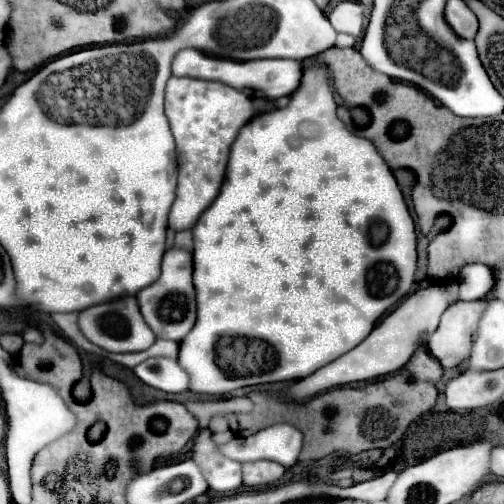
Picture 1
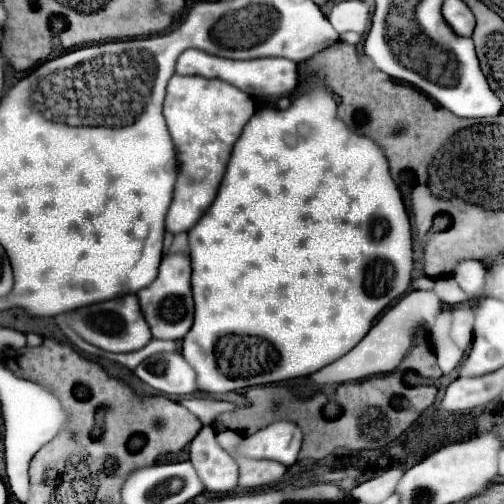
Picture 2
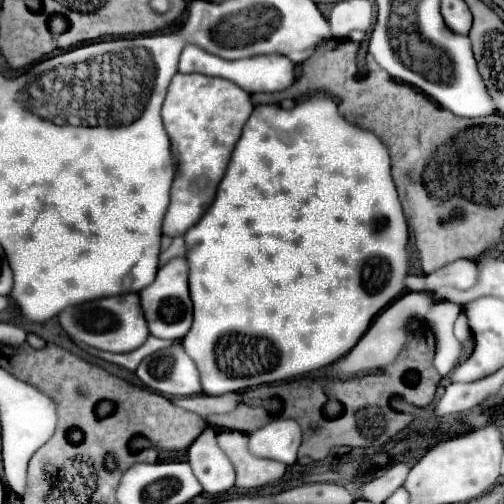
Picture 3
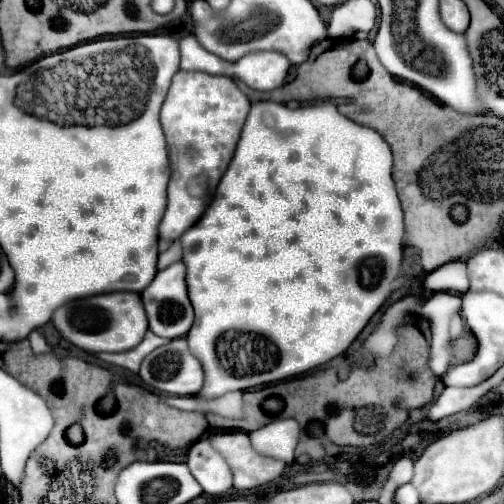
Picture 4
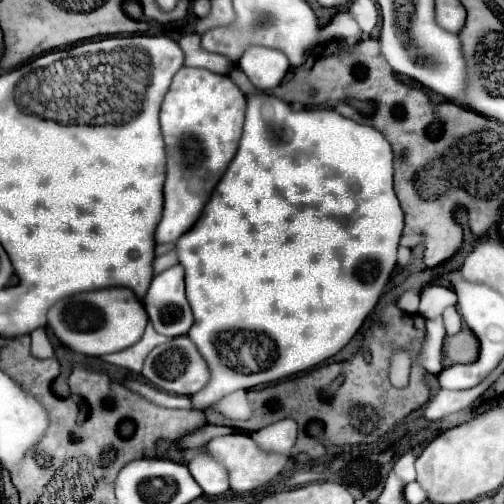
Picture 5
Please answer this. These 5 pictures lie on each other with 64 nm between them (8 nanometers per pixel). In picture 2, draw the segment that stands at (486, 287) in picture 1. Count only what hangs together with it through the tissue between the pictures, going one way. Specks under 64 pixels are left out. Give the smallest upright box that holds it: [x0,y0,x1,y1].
[452,260,486,294]

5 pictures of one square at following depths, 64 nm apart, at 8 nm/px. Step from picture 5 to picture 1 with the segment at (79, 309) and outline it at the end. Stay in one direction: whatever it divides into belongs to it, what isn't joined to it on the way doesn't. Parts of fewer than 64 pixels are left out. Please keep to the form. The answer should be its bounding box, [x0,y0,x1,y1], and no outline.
[78,296,154,352]

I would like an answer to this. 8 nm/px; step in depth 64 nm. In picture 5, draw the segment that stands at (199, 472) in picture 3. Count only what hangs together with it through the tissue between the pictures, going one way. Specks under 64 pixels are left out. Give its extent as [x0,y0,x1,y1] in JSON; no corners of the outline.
[188,458,228,496]

